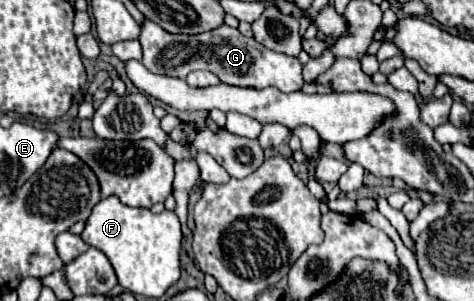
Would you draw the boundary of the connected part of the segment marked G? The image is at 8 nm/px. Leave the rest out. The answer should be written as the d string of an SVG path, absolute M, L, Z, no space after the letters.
M145 21L139 41L143 47L143 65L153 73L185 79L191 71L205 69L215 73L221 79L221 83L227 83L233 87L253 87L253 89L277 87L283 93L301 91L305 83L301 75L303 65L299 63L297 57L289 57L289 55L265 49L255 39L243 37L239 29L233 29L227 25L201 35L171 35L171 33L165 33L159 25Z

